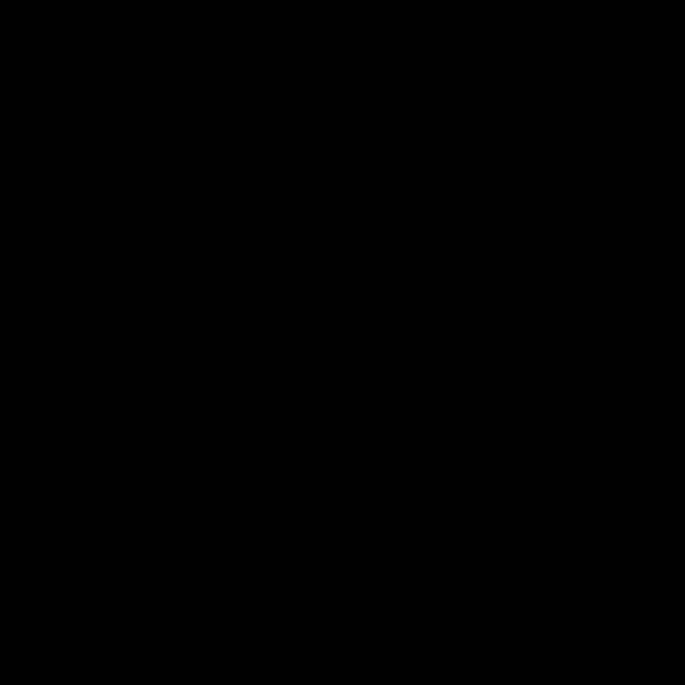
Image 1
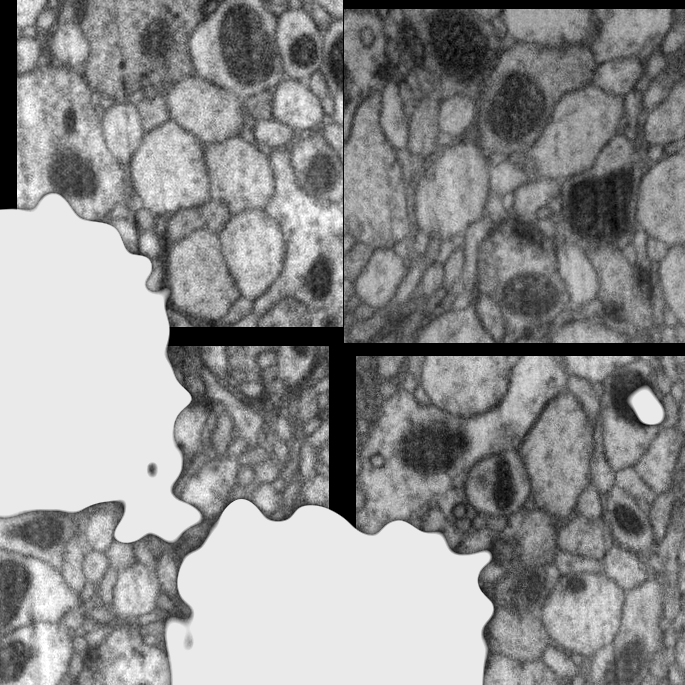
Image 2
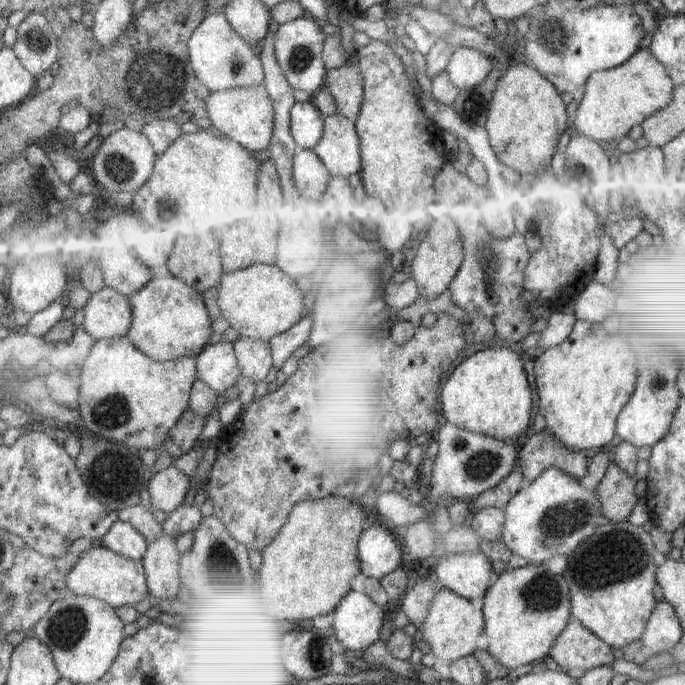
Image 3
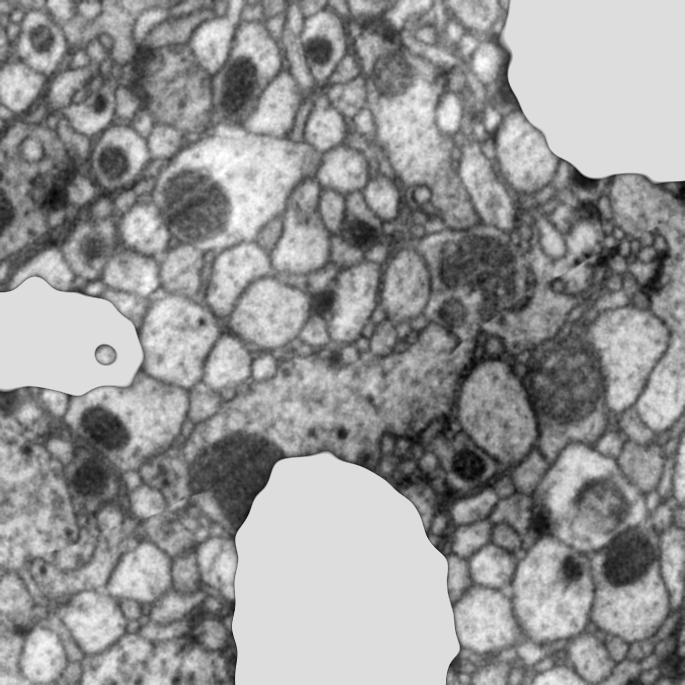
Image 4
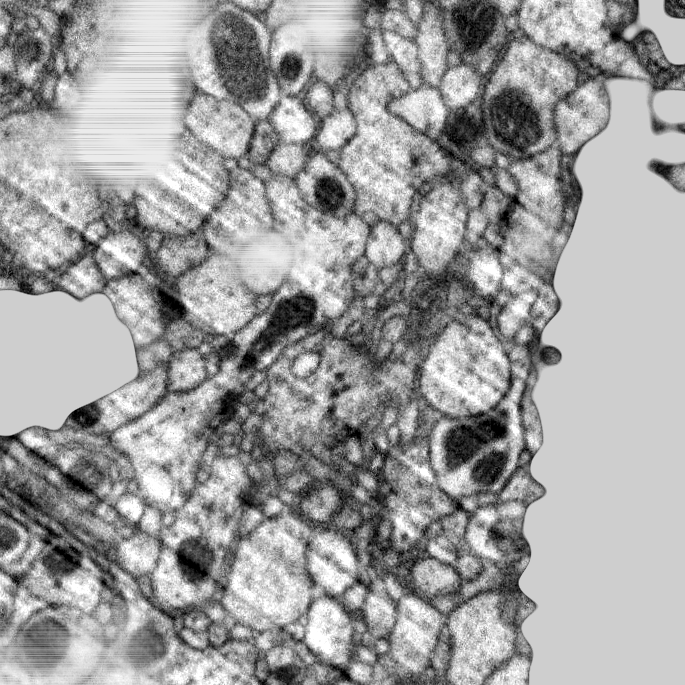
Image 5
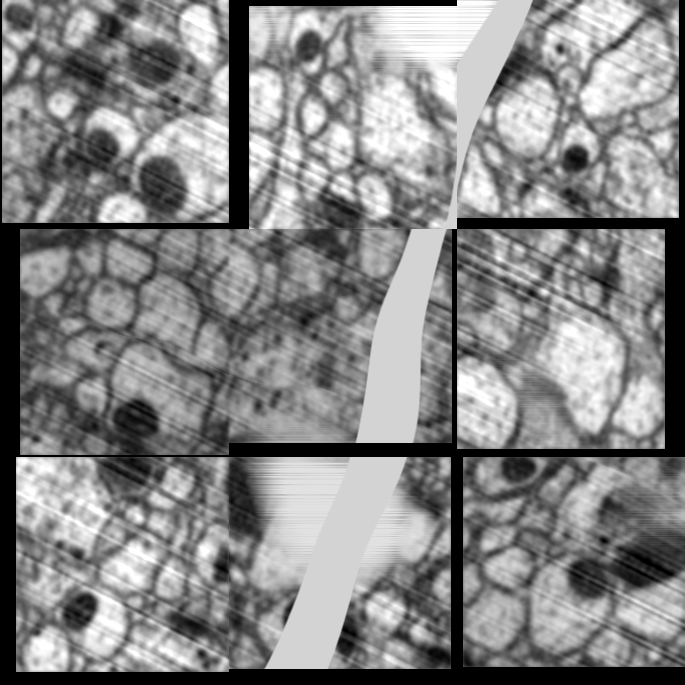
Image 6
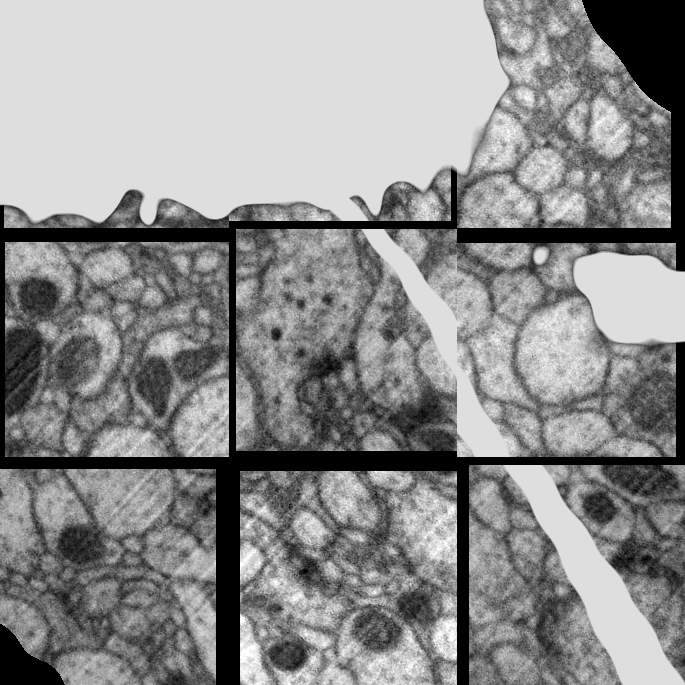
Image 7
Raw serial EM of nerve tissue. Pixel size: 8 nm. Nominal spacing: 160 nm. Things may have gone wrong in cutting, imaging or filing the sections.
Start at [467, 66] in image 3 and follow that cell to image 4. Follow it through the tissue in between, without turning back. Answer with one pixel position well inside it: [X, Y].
[487, 58]

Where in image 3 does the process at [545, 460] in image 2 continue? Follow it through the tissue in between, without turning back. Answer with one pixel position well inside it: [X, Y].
[583, 385]

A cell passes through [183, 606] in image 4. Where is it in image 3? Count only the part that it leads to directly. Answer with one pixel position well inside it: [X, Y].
[165, 577]

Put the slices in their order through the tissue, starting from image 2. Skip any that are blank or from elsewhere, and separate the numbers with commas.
2, 5, 7, 3, 6, 4

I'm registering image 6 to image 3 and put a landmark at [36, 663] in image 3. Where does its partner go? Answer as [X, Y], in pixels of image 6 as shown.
[47, 653]

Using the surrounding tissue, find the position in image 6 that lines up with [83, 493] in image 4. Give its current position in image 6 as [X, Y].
[117, 476]

